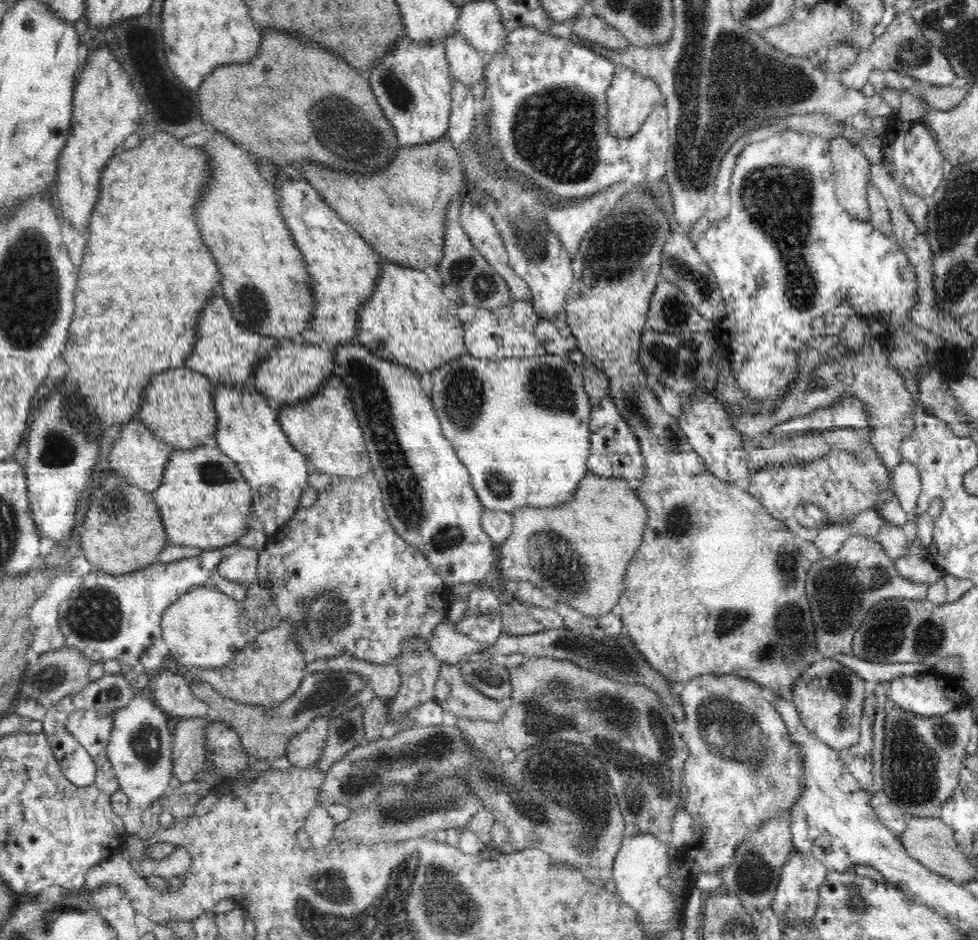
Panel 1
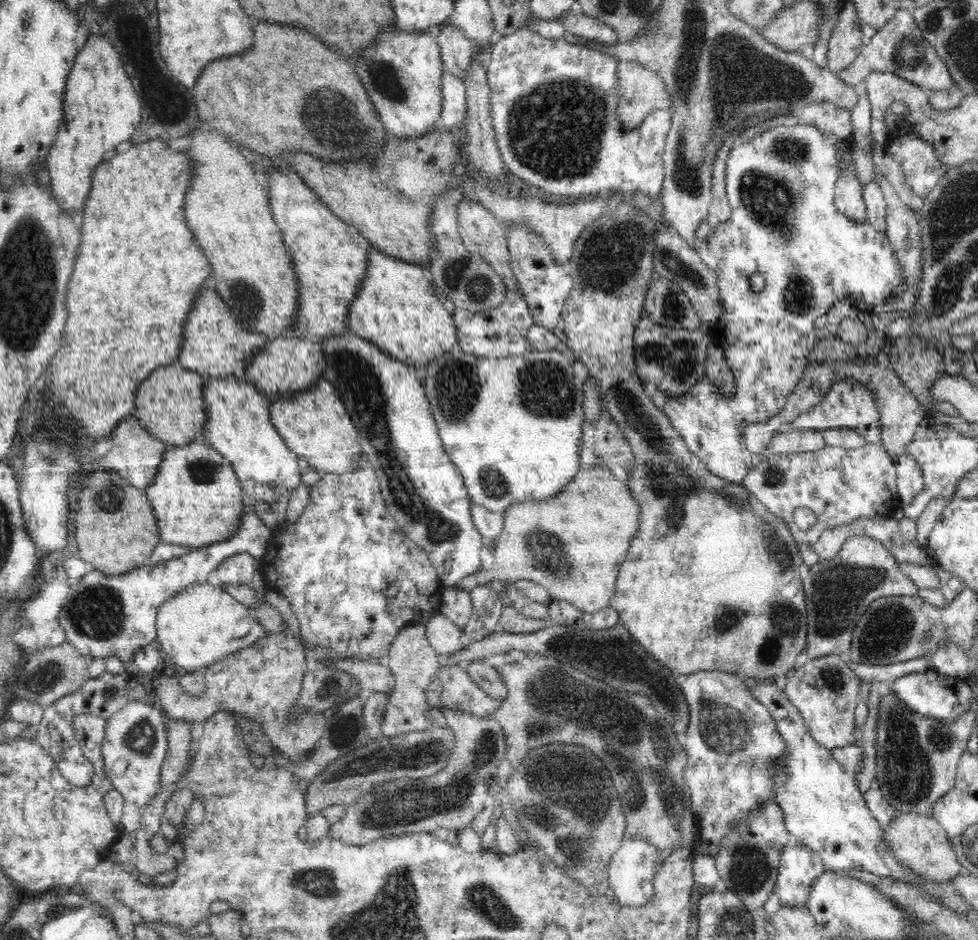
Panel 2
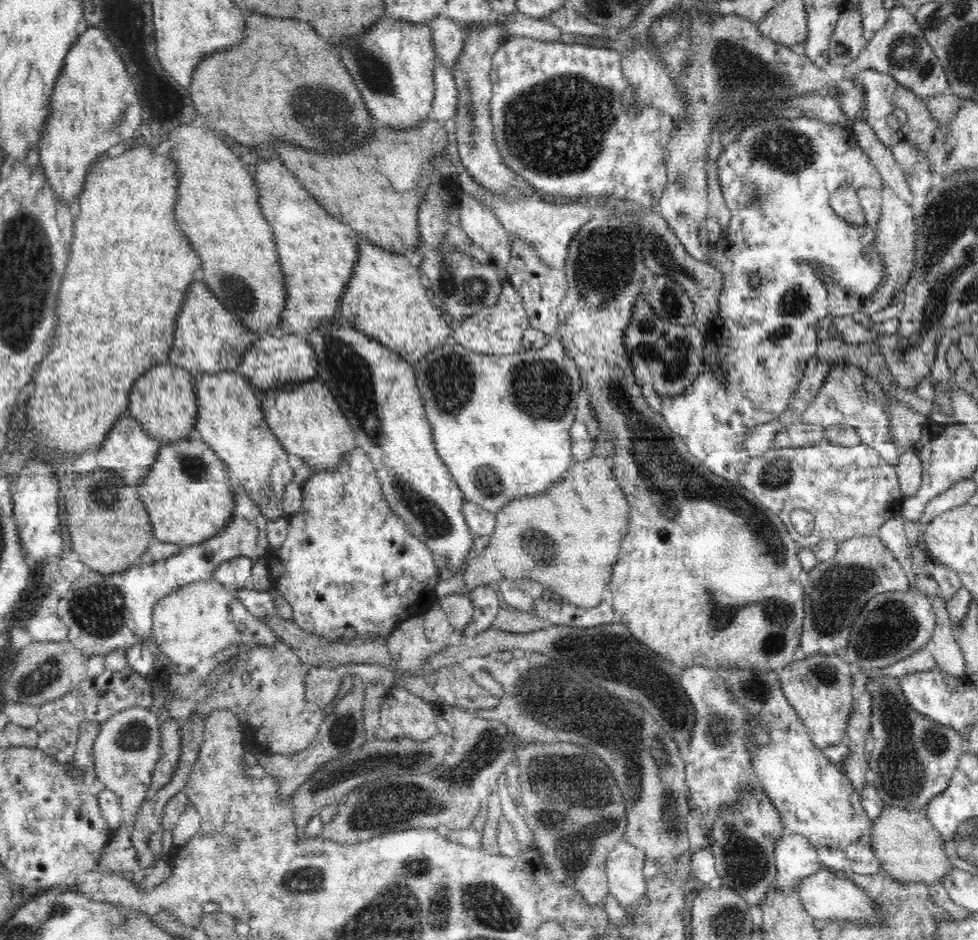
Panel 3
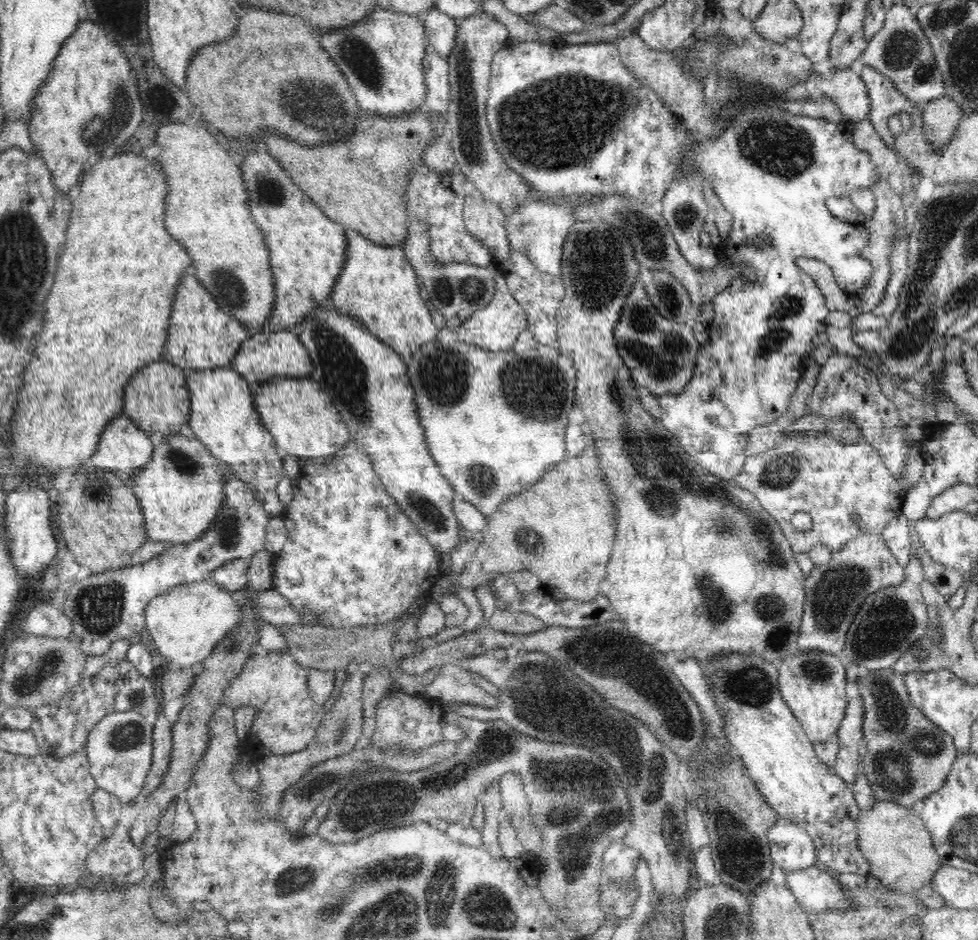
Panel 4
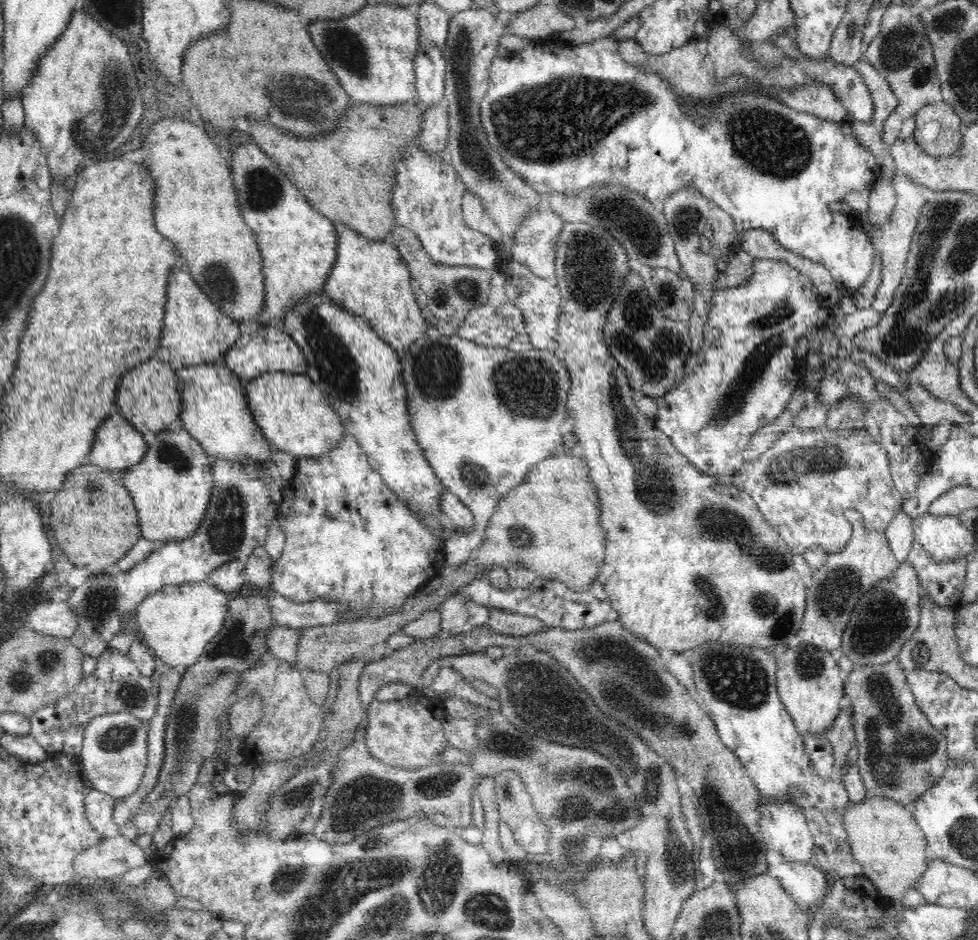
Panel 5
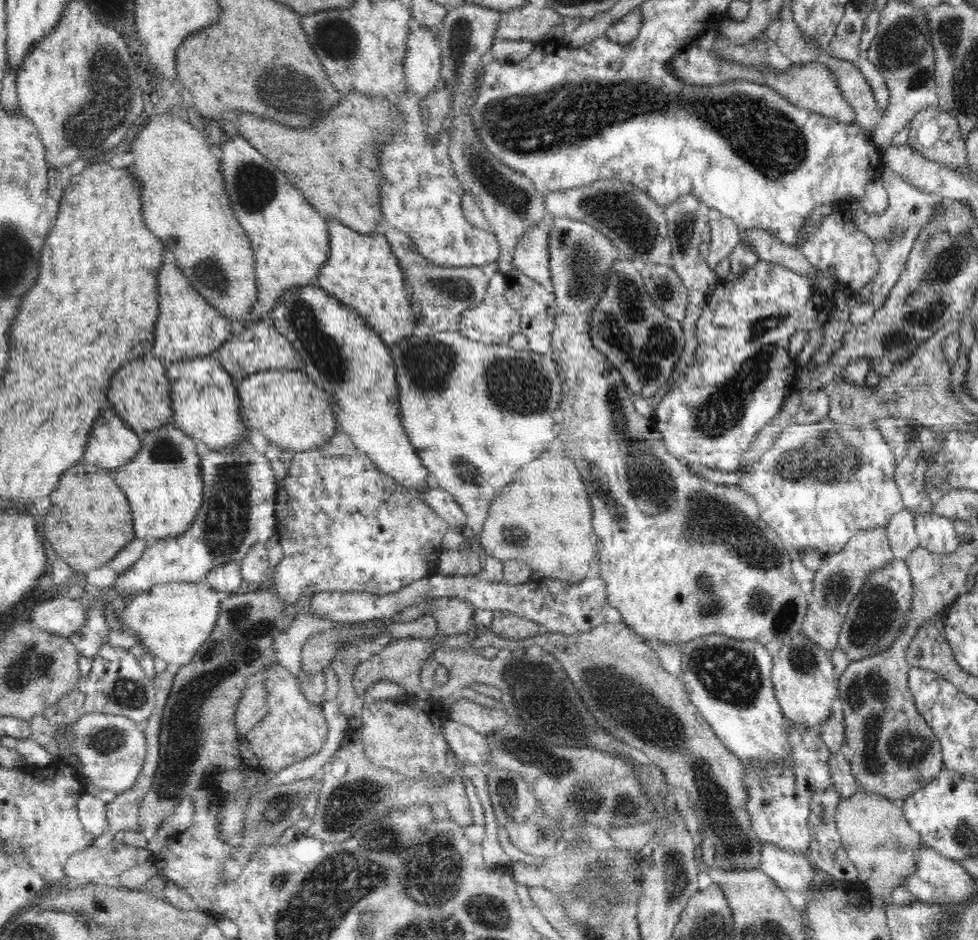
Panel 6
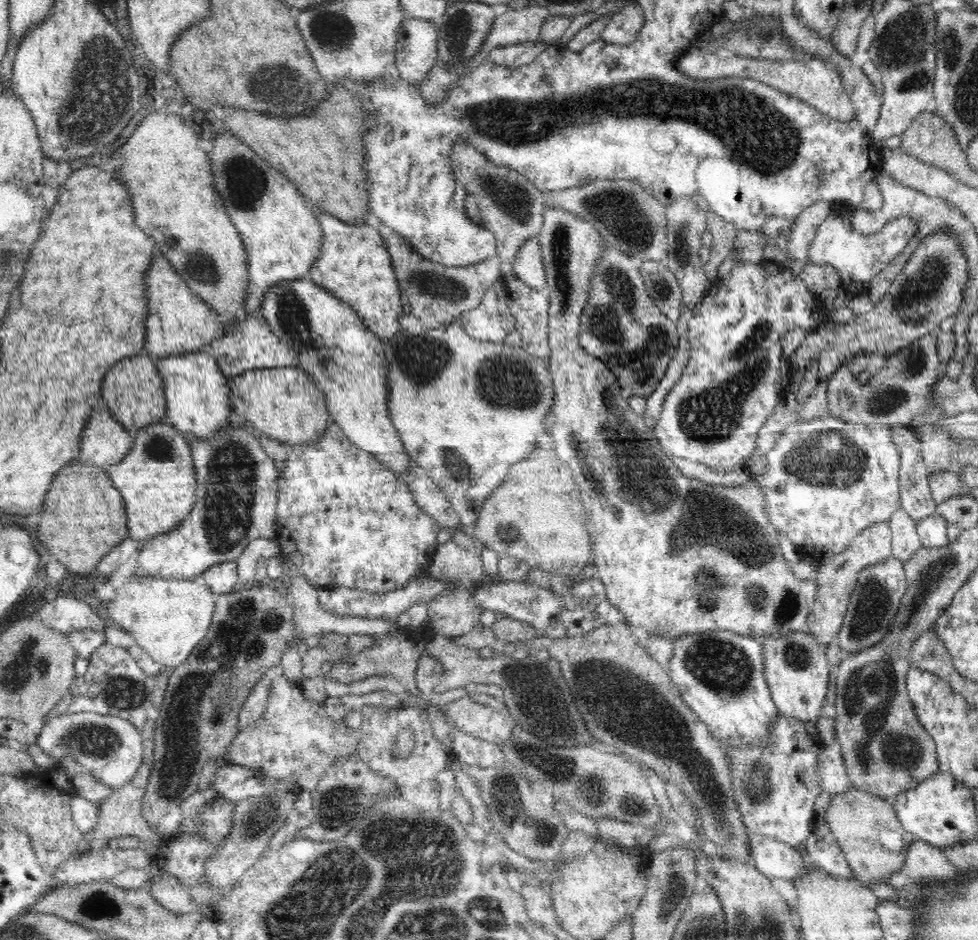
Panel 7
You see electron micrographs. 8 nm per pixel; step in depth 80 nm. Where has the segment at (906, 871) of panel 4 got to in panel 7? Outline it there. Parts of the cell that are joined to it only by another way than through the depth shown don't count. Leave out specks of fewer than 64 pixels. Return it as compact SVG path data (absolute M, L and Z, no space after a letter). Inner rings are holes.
M855 787L848 788L844 794L832 795L825 819L852 869L854 878L862 881L868 888L870 882L876 880L887 884L892 873L906 866L906 849L916 837L904 830L892 808L891 800L857 790ZM882 830L898 832L902 836L902 846L898 850L886 850L879 841Z

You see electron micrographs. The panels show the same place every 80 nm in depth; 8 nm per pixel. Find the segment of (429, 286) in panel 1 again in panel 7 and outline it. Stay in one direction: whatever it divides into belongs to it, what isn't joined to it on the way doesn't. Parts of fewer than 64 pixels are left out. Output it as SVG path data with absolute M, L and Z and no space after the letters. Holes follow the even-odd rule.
M315 209L314 213L321 224L324 242L320 258L314 261L309 272L310 280L350 306L380 341L402 333L398 319L407 306L381 234L367 222L352 225L326 211Z

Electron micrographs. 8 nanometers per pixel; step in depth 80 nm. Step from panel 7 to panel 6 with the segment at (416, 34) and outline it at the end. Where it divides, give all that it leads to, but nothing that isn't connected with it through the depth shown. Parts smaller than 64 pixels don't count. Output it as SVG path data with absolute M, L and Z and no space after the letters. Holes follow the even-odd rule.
M412 22L409 33L407 34L406 58L403 59L404 76L407 82L408 89L414 91L422 100L427 97L427 94L437 87L438 79L441 76L441 46L437 42L438 36L428 27Z

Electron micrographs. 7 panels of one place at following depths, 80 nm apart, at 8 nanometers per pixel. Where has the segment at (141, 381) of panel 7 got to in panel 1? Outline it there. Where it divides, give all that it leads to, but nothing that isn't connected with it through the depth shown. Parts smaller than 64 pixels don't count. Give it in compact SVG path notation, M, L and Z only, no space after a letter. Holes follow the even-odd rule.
M186 366L166 369L152 378L141 394L140 420L162 442L174 449L188 450L200 445L202 440L215 436L217 414L211 397L208 379Z

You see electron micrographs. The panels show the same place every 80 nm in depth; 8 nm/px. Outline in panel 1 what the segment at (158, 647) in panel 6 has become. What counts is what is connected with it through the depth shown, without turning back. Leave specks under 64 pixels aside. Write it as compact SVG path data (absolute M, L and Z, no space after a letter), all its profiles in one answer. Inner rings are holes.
M208 583L190 589L186 594L179 596L176 602L173 602L168 610L161 616L161 638L168 644L170 657L173 666L185 672L187 669L196 666L201 669L220 668L230 664L234 656L246 648L248 643L254 642L259 631L256 625L246 615L242 602L230 598L227 594L220 592L216 587ZM248 624L246 633L241 634L238 631L238 625Z

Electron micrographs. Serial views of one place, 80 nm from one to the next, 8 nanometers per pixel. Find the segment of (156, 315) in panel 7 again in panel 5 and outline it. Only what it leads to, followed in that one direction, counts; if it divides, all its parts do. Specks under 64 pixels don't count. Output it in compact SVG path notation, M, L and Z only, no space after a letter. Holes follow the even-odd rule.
M172 268L166 293L161 341L154 356L174 369L223 360L225 352L239 339L239 321L222 313L211 298L197 285L188 271Z

